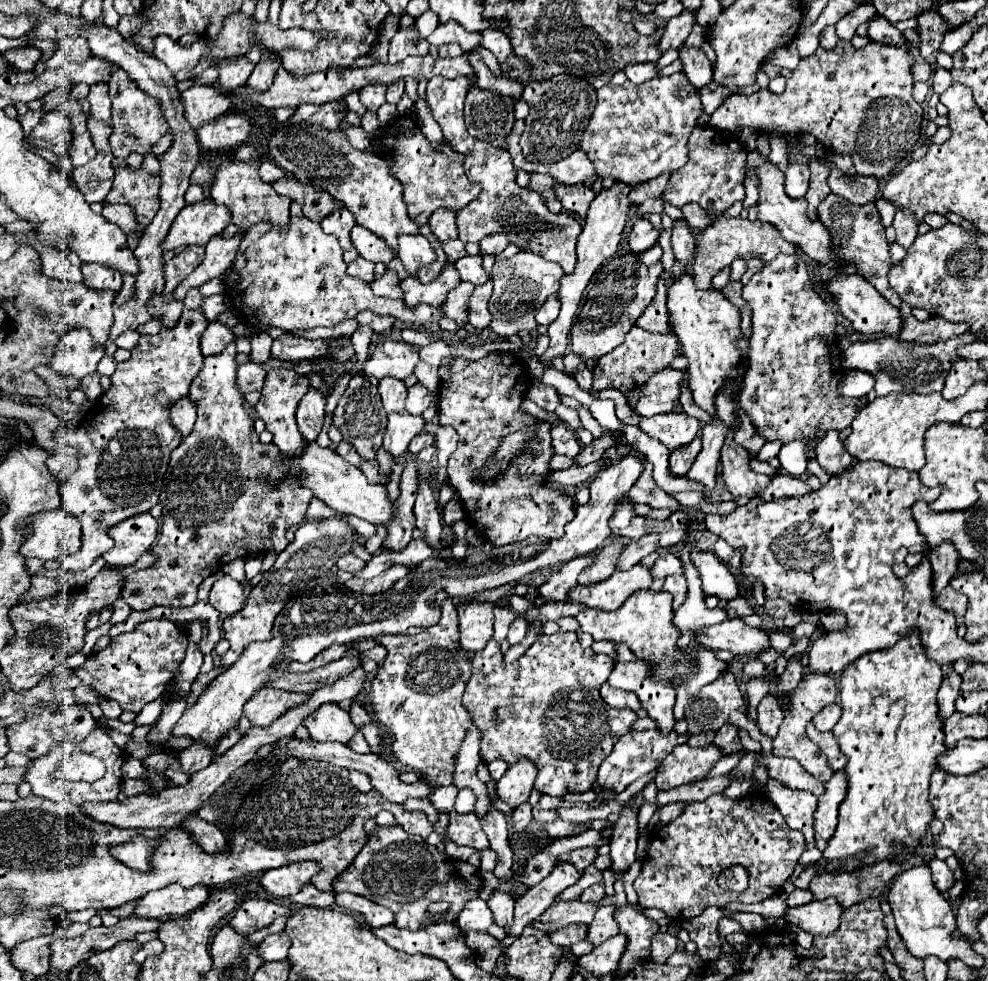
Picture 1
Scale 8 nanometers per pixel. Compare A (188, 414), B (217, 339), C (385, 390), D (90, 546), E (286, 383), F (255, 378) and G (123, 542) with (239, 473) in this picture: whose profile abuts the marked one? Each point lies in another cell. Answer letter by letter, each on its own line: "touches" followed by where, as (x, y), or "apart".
A: touches (195, 416)
B: touches (220, 352)
C: apart
D: touches (167, 468)
E: touches (276, 447)
F: touches (236, 382)
G: touches (157, 537)

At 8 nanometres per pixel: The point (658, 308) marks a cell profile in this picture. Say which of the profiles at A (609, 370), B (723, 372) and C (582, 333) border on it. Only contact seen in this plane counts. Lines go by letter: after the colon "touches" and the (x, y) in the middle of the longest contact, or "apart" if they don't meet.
A: touches (651, 331)
B: touches (666, 304)
C: touches (650, 300)

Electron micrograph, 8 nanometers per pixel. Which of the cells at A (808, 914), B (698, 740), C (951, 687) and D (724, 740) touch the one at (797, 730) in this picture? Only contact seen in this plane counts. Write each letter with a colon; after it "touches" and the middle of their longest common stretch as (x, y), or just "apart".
A: apart
B: apart
C: apart
D: apart

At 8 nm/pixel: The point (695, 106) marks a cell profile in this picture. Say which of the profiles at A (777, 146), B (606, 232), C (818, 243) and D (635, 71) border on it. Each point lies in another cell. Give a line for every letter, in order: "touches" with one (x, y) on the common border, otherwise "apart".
A: apart
B: touches (624, 183)
C: apart
D: touches (641, 83)

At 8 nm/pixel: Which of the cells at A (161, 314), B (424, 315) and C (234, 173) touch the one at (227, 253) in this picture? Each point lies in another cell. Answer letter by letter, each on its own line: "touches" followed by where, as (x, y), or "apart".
A: touches (176, 298)
B: touches (211, 278)
C: touches (233, 235)

